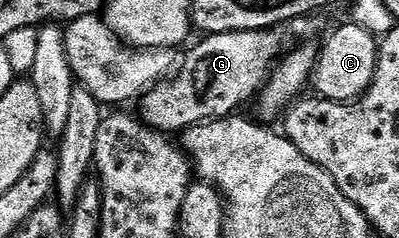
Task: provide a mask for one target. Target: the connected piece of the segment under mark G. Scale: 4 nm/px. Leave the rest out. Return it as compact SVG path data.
M305 16L295 21L284 21L274 29L204 36L203 42L188 57L186 54L174 77L159 82L139 98L139 120L161 133L179 135L195 125L204 125L206 121L232 116L242 101L249 100L251 96L252 100L262 90L285 51L302 42L299 41L302 37L314 35L315 25L311 21L314 20L310 16Z

